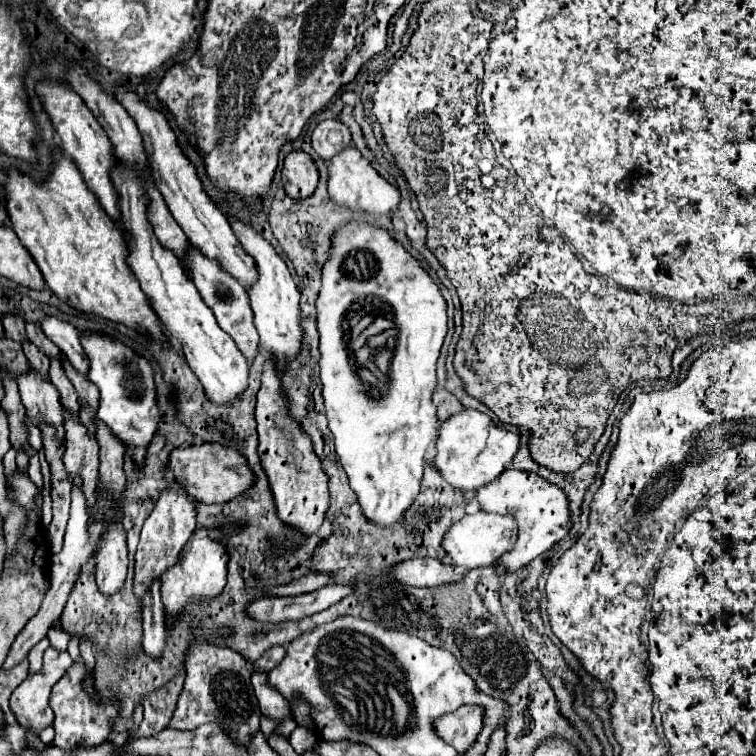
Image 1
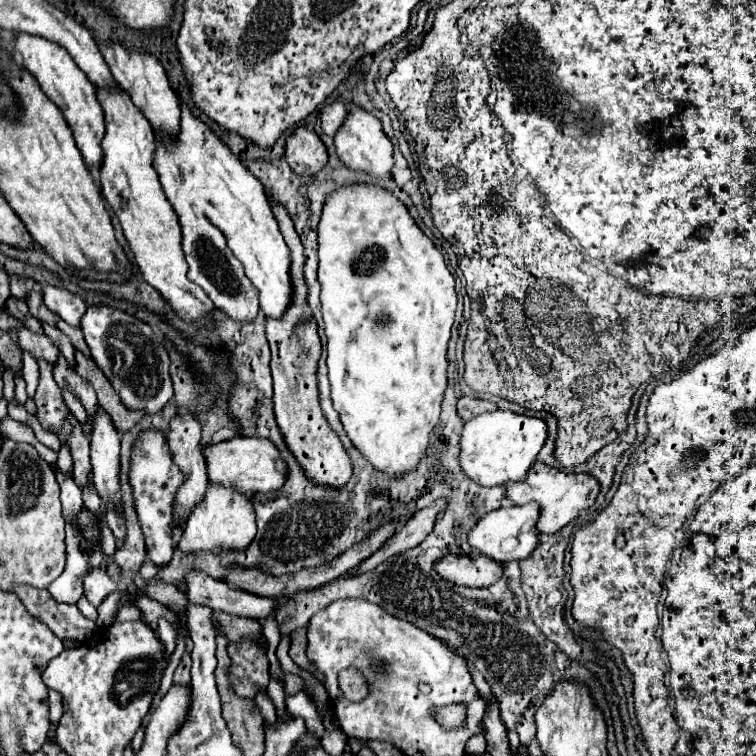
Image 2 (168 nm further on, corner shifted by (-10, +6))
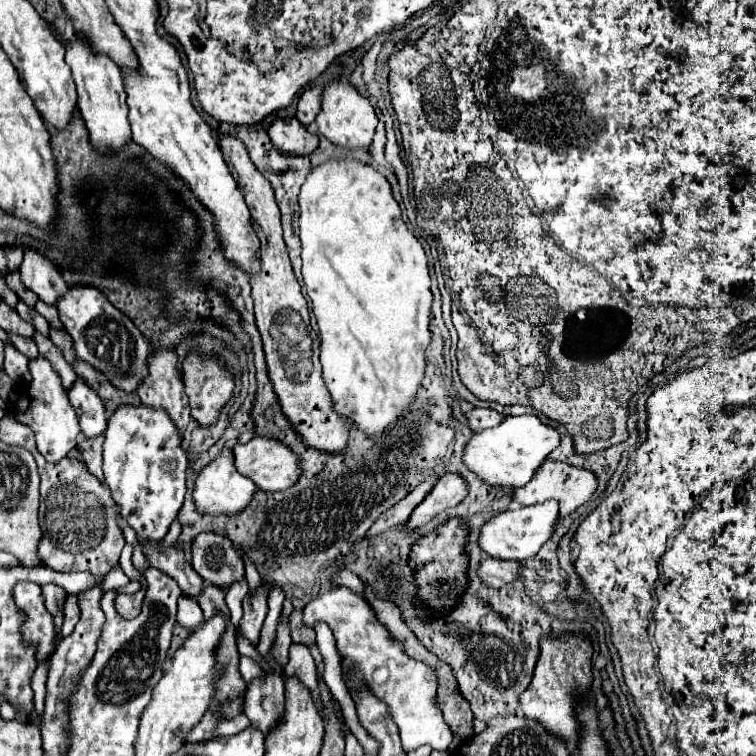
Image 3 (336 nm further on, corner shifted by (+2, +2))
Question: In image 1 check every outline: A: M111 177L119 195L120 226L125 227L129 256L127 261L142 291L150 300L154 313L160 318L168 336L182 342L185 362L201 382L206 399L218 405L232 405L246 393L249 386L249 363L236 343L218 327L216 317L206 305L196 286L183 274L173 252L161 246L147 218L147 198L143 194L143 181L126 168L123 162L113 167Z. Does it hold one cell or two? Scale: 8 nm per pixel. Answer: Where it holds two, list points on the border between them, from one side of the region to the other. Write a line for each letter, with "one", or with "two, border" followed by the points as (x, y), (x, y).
A: one

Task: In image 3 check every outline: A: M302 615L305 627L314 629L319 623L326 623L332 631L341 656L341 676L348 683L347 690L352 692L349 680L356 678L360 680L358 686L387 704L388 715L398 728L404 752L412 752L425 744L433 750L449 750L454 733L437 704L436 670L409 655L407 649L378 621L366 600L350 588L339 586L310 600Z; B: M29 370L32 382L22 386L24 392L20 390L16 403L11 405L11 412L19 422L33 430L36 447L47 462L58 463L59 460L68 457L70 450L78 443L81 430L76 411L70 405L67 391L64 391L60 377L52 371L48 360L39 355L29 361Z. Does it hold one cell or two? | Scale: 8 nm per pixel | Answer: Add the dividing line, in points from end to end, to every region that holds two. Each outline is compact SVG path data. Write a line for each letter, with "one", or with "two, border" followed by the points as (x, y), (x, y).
A: one
B: one

